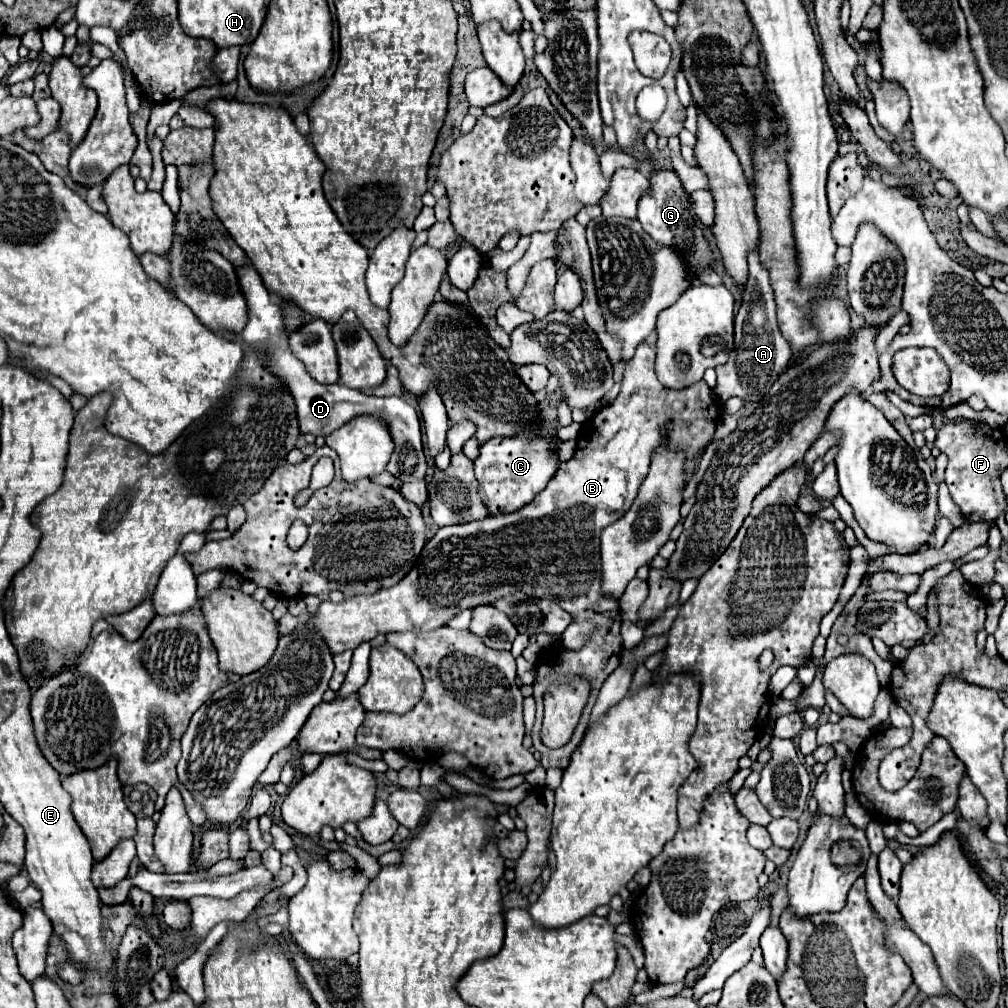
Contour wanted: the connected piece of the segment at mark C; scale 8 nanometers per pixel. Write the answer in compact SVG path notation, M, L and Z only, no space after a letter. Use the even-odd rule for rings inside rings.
M561 390L547 394L539 402L541 426L519 432L515 436L493 436L481 446L481 454L475 460L475 476L479 480L481 498L489 506L491 514L515 512L529 504L557 472L557 406L565 396Z

